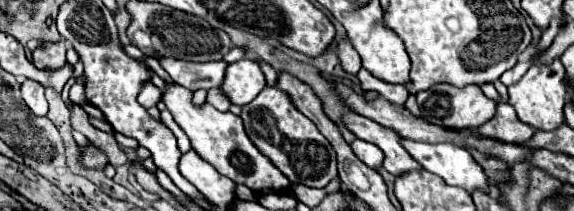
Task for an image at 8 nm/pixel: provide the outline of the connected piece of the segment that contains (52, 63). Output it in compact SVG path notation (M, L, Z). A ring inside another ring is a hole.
M64 41L60 43L44 43L42 47L38 47L32 55L32 65L38 69L60 69L66 63L66 45Z

